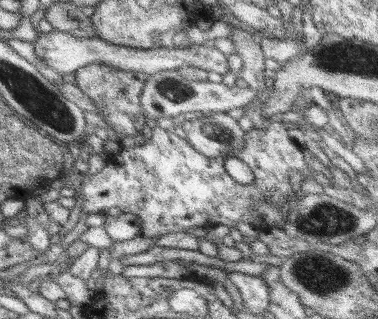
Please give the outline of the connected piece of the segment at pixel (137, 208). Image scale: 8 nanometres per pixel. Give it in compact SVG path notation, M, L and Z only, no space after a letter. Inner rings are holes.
M276 114L268 118L271 123L268 124L264 129L251 129L244 136L244 147L240 151L230 152L232 157L237 157L239 160L242 160L250 170L254 178L250 184L240 184L237 183L230 175L227 174L226 169L224 168L224 157L217 157L214 159L208 159L206 156L199 154L196 150L190 146L187 140L179 138L173 130L162 129L161 127L154 127L152 129L152 134L150 140L146 141L142 146L134 146L134 148L125 148L122 147L120 154L114 155L105 155L106 166L104 166L98 173L93 175L87 175L87 173L78 173L77 171L72 171L67 176L62 174L60 176L65 182L66 186L71 190L74 190L75 196L80 196L82 198L81 212L82 214L98 214L98 213L110 213L110 212L120 212L120 213L132 213L139 218L140 225L140 235L146 238L158 238L164 236L165 234L170 234L170 232L191 232L193 228L209 228L214 225L224 224L228 228L234 228L238 222L246 222L246 224L251 224L256 229L282 229L287 222L291 210L297 205L299 197L296 195L296 191L290 185L290 172L300 172L305 177L314 176L314 170L312 170L309 165L304 160L303 148L299 147L292 138L288 135L286 127L282 124L282 118Z

